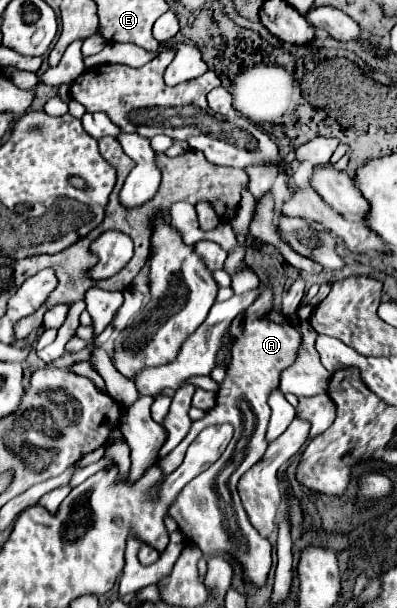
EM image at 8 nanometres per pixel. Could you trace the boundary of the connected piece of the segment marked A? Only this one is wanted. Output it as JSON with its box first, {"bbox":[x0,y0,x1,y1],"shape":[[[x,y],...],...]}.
{"bbox":[159,283,301,587],"shape":[[[261,283],[259,289],[261,293],[257,301],[253,301],[253,305],[249,305],[249,309],[245,311],[243,333],[233,341],[233,361],[229,363],[227,377],[217,391],[215,407],[209,409],[203,419],[193,421],[191,431],[185,435],[185,439],[159,461],[159,469],[163,473],[173,473],[185,455],[187,443],[191,443],[191,439],[195,439],[205,427],[215,423],[231,423],[235,427],[235,435],[225,453],[207,471],[197,475],[181,489],[167,515],[175,519],[187,543],[197,545],[203,555],[231,555],[243,567],[243,581],[249,581],[255,587],[263,587],[271,571],[271,545],[249,525],[247,513],[241,507],[237,493],[237,481],[267,451],[269,443],[265,439],[265,433],[271,417],[267,397],[273,387],[279,385],[279,373],[297,359],[297,349],[301,345],[299,329],[295,329],[291,321],[285,315],[277,313],[273,307],[273,287],[269,283]]]}

